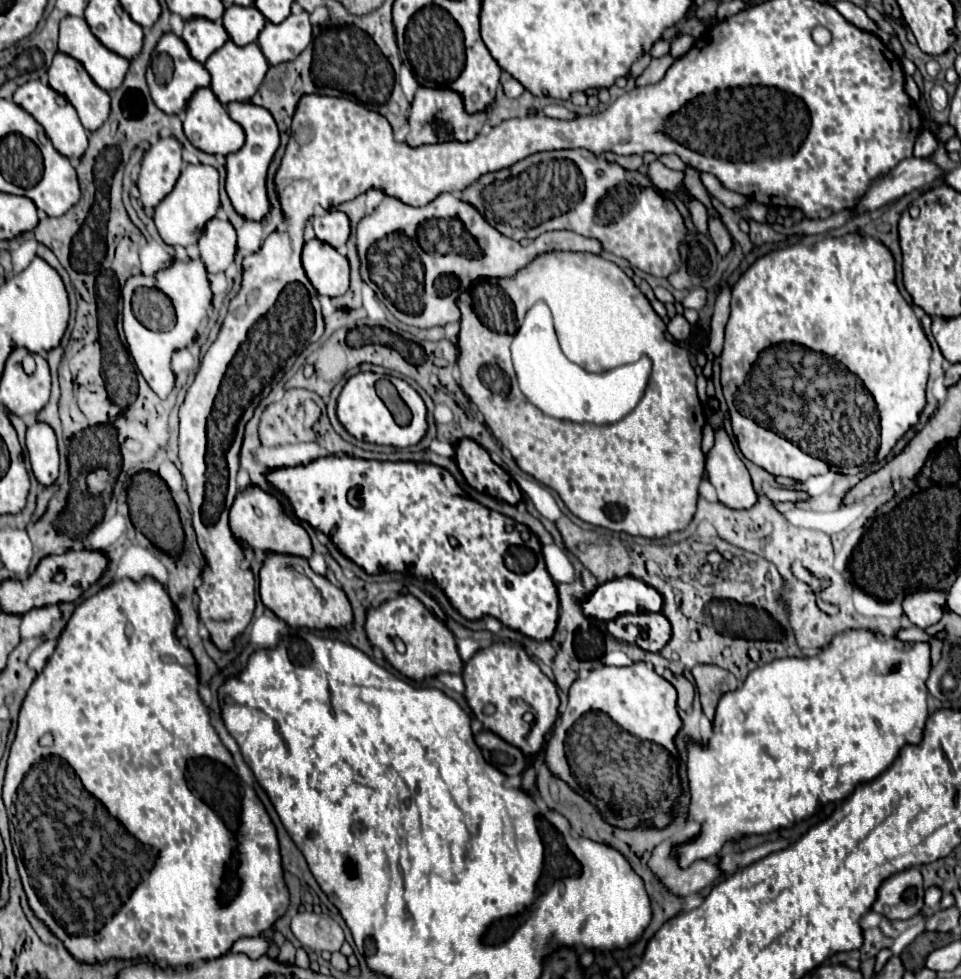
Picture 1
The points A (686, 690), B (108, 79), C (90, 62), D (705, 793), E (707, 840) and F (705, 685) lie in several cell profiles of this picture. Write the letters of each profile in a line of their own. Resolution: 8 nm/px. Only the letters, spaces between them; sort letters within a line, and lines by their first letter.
A
B C
D E
F

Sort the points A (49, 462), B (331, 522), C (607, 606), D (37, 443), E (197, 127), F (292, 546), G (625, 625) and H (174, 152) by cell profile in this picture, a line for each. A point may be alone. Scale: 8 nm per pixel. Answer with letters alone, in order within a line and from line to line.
A D
B
C
E
F
G
H

